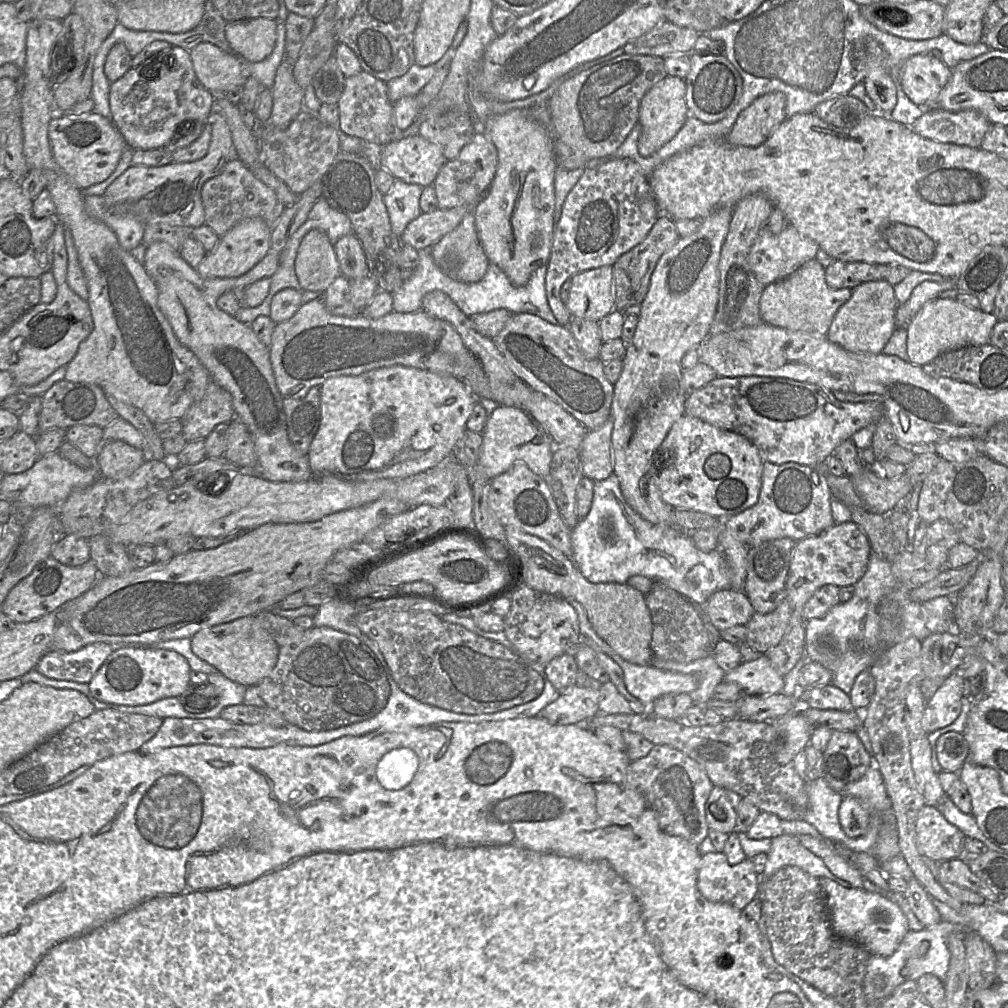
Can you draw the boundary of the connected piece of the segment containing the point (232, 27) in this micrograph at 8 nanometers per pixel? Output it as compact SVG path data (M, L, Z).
M268 18L230 21L225 26L225 37L237 56L247 62L260 62L275 47L276 27L276 21Z

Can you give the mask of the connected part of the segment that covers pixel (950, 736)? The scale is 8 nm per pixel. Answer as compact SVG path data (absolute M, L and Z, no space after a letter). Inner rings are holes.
M947 732L936 742L937 759L943 771L958 773L968 760L969 747L962 733Z

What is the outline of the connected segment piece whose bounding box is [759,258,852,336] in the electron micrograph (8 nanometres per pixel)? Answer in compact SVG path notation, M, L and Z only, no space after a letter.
M814 258L788 277L765 286L759 303L760 315L764 323L775 327L826 336L835 314L851 294L848 288L831 288L825 279L825 268Z

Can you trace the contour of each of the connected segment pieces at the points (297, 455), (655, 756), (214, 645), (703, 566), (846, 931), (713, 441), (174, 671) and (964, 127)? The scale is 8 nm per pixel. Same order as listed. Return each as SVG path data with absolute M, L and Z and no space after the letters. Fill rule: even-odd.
M155 242L146 247L143 266L157 286L157 305L168 319L175 336L204 365L213 382L231 394L235 417L244 422L254 442L257 467L260 470L261 477L273 482L295 482L311 478L312 473L307 455L300 453L288 437L282 404L283 396L275 384L269 348L258 339L250 325L239 321L236 317L222 311L217 306L217 299L223 293L234 289L243 290L257 280L270 278L279 266L279 253L268 253L252 269L241 276L206 278L191 267L172 246L164 242Z
M654 745L650 752L630 762L627 780L655 811L660 828L699 846L708 836L705 804L713 788L710 778L692 758L668 745Z
M256 615L200 630L191 638L193 653L215 667L218 673L246 687L258 685L276 666L279 655L277 643L262 627Z
M612 473L605 480L594 481L594 493L591 508L588 514L584 518L580 519L576 527L571 531L571 541L572 559L581 574L592 583L626 583L630 577L634 575L642 575L655 582L665 584L669 588L677 591L682 596L693 602L695 605L703 604L713 593L719 590L730 589L730 568L723 554L721 554L718 549L709 553L704 553L695 547L690 535L686 532L669 525L652 524L643 519L625 501L620 489L619 479L615 473Z
M818 878L834 932L863 946L870 955L892 955L909 931L907 919L900 907L885 896L863 888L845 888L829 878Z
M686 414L672 425L652 456L656 484L668 506L705 513L718 519L728 519L757 503L762 484L763 464L756 447L743 436L719 429Z
M123 648L105 660L88 683L92 696L102 702L136 706L182 695L190 685L191 668L181 654L163 649Z
M926 108L910 127L920 136L933 141L980 148L991 125L975 110L950 112L940 108Z

